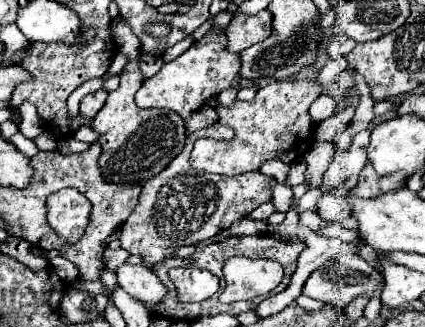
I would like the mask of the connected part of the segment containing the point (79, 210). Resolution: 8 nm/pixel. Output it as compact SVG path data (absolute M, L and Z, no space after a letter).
M63 188L47 198L47 222L67 244L77 244L91 222L91 202L79 190Z

